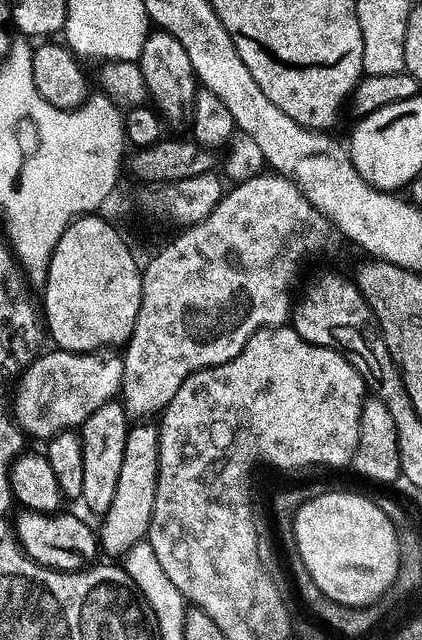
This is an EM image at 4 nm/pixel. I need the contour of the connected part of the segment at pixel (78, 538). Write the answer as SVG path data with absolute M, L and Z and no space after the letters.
M66 511L55 514L19 512L16 517L16 532L26 556L57 573L81 573L89 570L100 557L100 537L95 526L93 529L88 522L81 521L78 517L69 517Z

